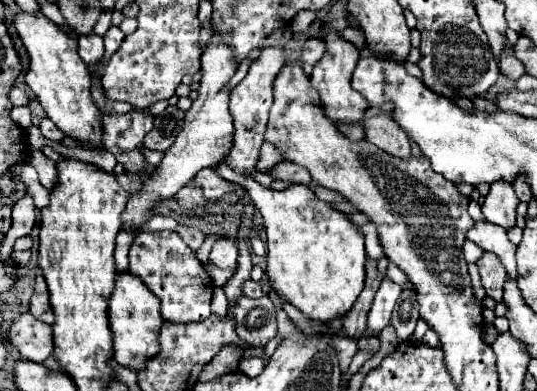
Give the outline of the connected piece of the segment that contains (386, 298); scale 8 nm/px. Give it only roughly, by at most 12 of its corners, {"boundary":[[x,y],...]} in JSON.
{"boundary":[[383,279],[367,313],[367,329],[381,333],[401,287]]}

